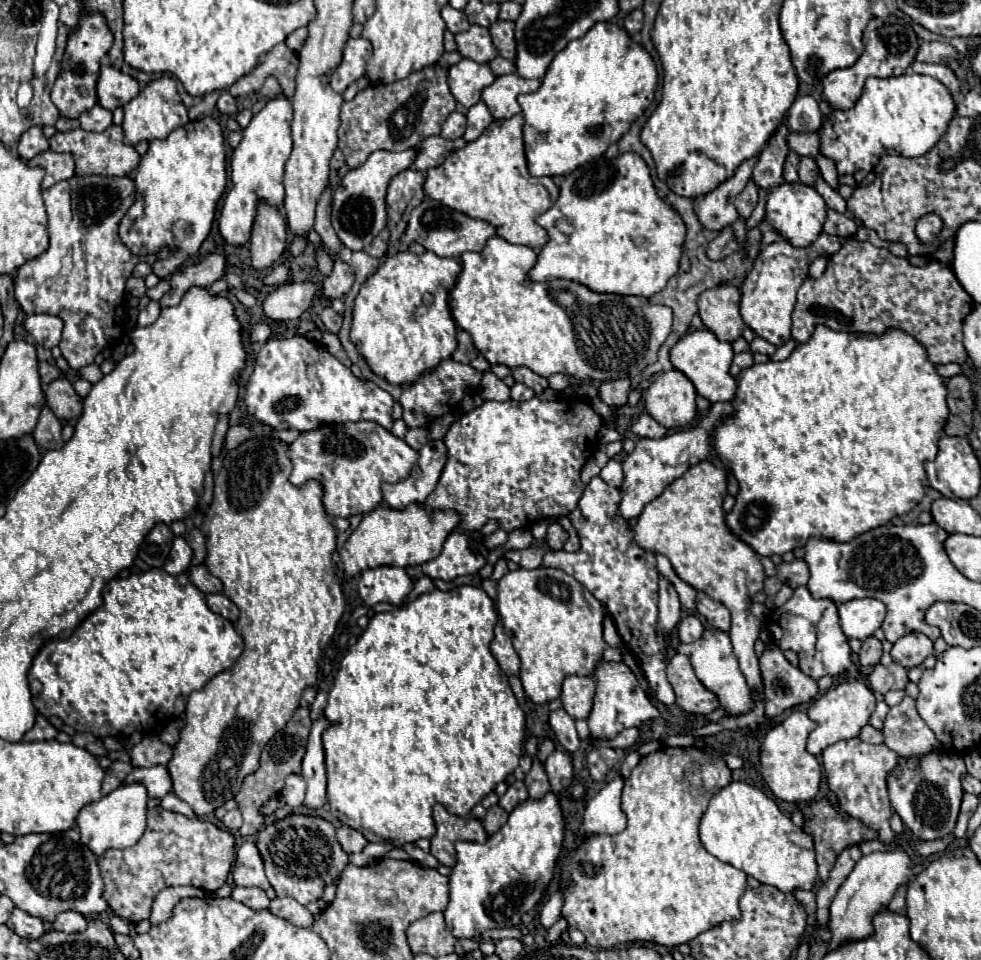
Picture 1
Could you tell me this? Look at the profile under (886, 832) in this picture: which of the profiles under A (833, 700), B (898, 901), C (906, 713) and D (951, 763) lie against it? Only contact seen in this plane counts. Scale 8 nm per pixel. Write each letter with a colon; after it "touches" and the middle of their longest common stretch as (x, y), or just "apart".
A: touches (836, 742)
B: apart
C: touches (892, 750)
D: touches (887, 786)

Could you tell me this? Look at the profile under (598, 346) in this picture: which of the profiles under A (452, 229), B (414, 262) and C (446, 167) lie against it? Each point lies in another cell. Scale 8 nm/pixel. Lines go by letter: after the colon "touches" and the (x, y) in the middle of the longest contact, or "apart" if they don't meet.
A: touches (477, 251)
B: touches (448, 295)
C: touches (514, 243)

